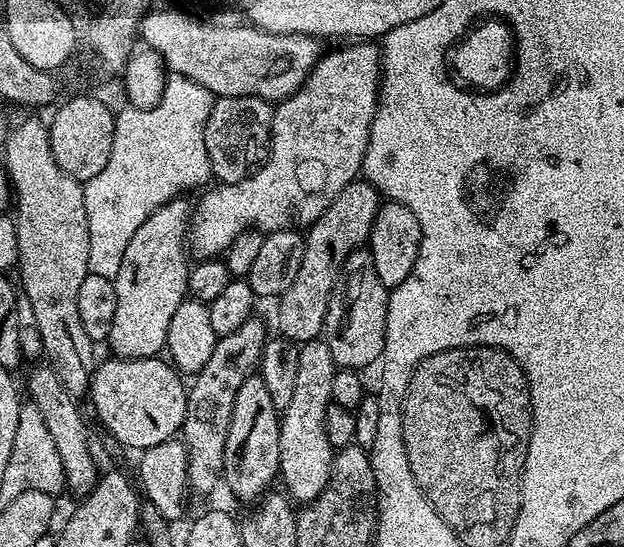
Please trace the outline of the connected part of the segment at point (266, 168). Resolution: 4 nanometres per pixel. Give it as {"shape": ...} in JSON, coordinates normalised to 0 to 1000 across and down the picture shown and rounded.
{"shape":[[[558,77],[553,88],[538,88],[534,95],[521,93],[514,101],[513,110],[503,121],[500,133],[494,137],[494,146],[478,163],[468,176],[462,176],[457,183],[447,185],[441,192],[436,208],[436,269],[429,274],[429,294],[405,318],[401,325],[394,325],[380,336],[353,336],[346,344],[335,342],[327,360],[321,366],[321,380],[313,382],[311,408],[304,417],[304,461],[314,472],[353,472],[364,463],[365,453],[378,435],[389,424],[399,420],[415,420],[425,428],[444,424],[454,417],[473,417],[476,420],[492,419],[500,408],[513,397],[529,377],[529,369],[535,369],[535,362],[553,344],[556,336],[564,335],[579,320],[583,305],[583,283],[587,282],[587,267],[593,252],[593,230],[599,223],[599,208],[603,207],[603,192],[609,186],[609,143],[612,137],[612,95],[607,86],[603,88],[596,77]]]}

